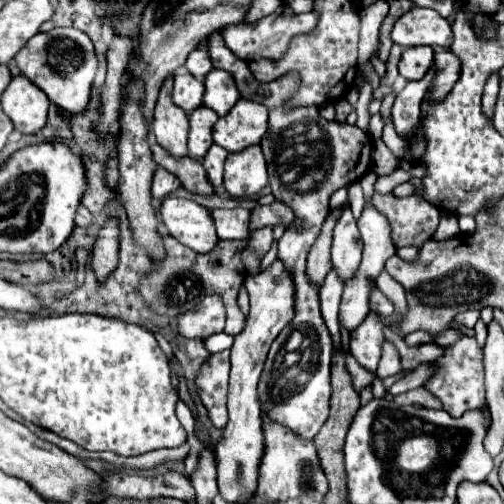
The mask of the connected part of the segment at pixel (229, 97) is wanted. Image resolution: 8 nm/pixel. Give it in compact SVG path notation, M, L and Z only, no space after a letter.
M213 69L205 77L203 105L213 109L219 117L223 117L237 101L239 101L239 91L233 77L223 69Z

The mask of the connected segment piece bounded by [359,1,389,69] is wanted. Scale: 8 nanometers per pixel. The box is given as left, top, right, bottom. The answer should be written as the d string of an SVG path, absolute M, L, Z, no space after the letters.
M377 1L365 9L359 11L361 15L361 33L359 33L359 69L371 59L377 39L379 39L379 27L383 19L389 13L387 1Z

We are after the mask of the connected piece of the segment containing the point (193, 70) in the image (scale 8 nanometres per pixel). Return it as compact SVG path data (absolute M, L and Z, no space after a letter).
M195 49L193 53L189 53L189 57L187 57L187 61L185 61L185 69L187 69L191 75L195 75L197 79L203 79L203 77L213 69L207 51L205 51L205 49Z

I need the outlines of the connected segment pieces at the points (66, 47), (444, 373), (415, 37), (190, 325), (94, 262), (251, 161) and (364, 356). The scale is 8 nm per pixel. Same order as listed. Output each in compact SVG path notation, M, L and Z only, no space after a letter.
M51 29L37 33L15 55L21 75L33 81L59 109L67 113L81 113L89 103L91 83L97 73L97 57L91 39L77 29Z
M461 335L453 345L445 347L443 357L435 359L433 365L437 367L437 371L425 381L423 387L443 403L443 409L451 417L461 417L469 409L487 407L483 383L483 349L479 349L475 337Z
M413 7L397 19L391 31L391 39L401 47L449 47L453 43L453 31L447 19L443 19L437 11L427 7Z
M219 295L205 297L197 309L177 319L179 335L185 339L207 339L209 335L221 333L225 327L225 307Z
M109 219L97 233L93 251L91 251L91 269L99 283L103 283L109 273L119 265L119 221Z
M259 145L227 157L223 185L231 197L249 197L267 185L267 163Z
M369 313L365 321L351 333L349 349L361 367L375 373L383 341L383 323L375 313Z

